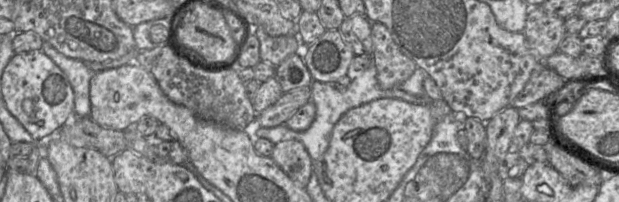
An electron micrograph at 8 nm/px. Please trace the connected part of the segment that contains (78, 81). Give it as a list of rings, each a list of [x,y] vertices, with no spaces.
[[[43,42],[42,52],[66,74],[74,91],[74,111],[78,117],[90,117],[90,81],[94,75],[86,62],[65,56],[49,42]]]

